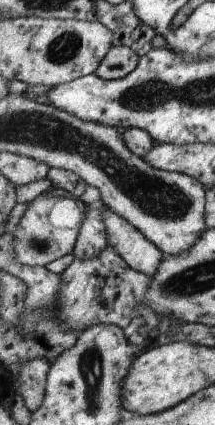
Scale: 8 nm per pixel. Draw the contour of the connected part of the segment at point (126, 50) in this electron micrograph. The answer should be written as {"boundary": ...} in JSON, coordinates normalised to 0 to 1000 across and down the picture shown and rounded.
{"boundary":[[[526,108],[442,172],[488,188],[567,186],[642,158],[651,139],[642,122],[595,108]]]}

